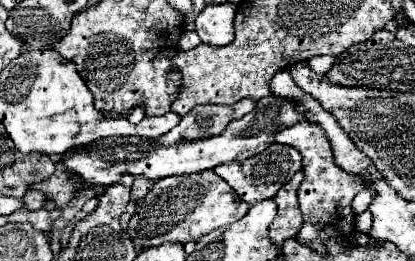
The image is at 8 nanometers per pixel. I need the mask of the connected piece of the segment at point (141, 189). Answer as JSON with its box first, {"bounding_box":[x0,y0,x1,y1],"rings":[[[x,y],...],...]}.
{"bounding_box":[131,178,155,198],"rings":[[[135,178],[133,186],[131,186],[131,196],[133,196],[133,198],[143,198],[143,196],[145,196],[145,194],[151,190],[151,184],[155,184],[155,182]]]}

